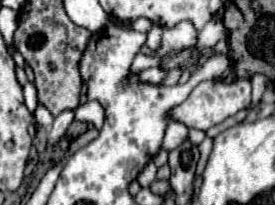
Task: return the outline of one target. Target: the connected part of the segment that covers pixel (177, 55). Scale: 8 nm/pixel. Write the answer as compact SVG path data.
M187 21L179 23L173 29L163 29L163 41L161 41L161 49L157 51L157 55L171 57L169 63L163 67L165 69L171 69L177 65L189 67L189 55L191 55L191 49L195 47L195 43L197 43L197 31Z

